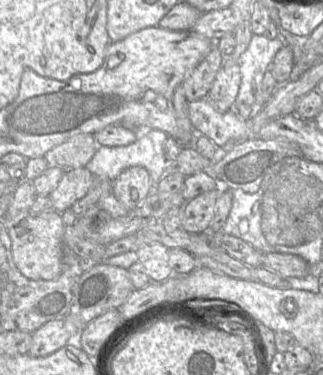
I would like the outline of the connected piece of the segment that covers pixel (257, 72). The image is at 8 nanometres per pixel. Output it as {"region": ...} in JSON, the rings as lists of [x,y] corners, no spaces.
{"region":[[[253,35],[248,48],[239,59],[241,84],[235,104],[255,103],[255,85],[262,85],[264,75],[270,70],[270,65],[276,53],[284,47],[279,39],[269,39],[265,35]]]}

